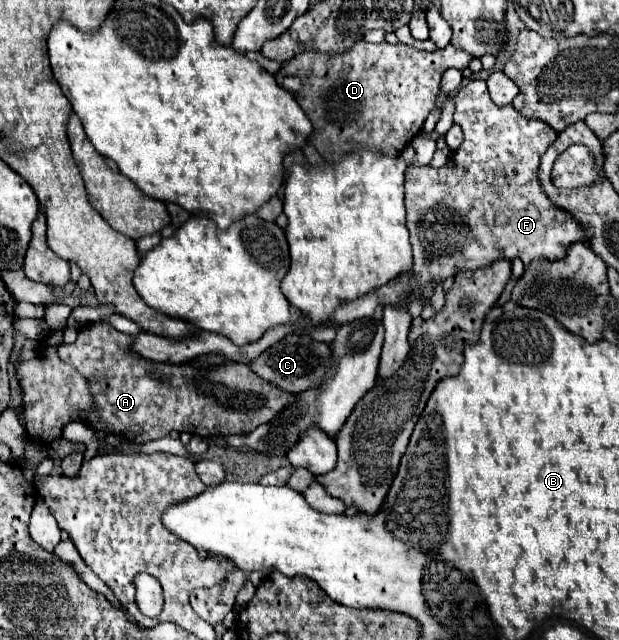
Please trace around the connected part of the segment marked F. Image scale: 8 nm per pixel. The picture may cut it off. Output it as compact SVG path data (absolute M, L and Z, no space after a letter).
M470 80L466 86L458 90L454 96L456 112L454 122L462 126L464 142L452 154L452 158L442 168L428 166L408 166L406 168L406 210L408 210L408 230L410 244L414 252L412 278L404 278L402 284L384 284L362 298L352 302L342 302L332 320L322 322L320 326L338 328L346 322L372 316L378 304L400 304L410 296L416 288L426 288L428 280L442 282L448 276L454 276L462 270L478 270L494 264L496 260L514 260L520 258L528 268L532 262L540 260L560 260L566 256L566 250L572 242L588 242L586 230L574 216L562 208L558 208L542 190L538 180L538 166L544 152L556 140L556 132L542 120L528 120L514 110L514 106L496 106L490 96L484 80Z

